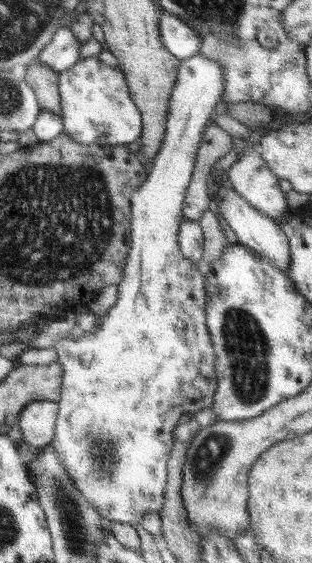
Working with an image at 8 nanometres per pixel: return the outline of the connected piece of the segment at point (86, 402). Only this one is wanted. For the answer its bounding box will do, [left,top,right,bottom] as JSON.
[50,54,225,525]

